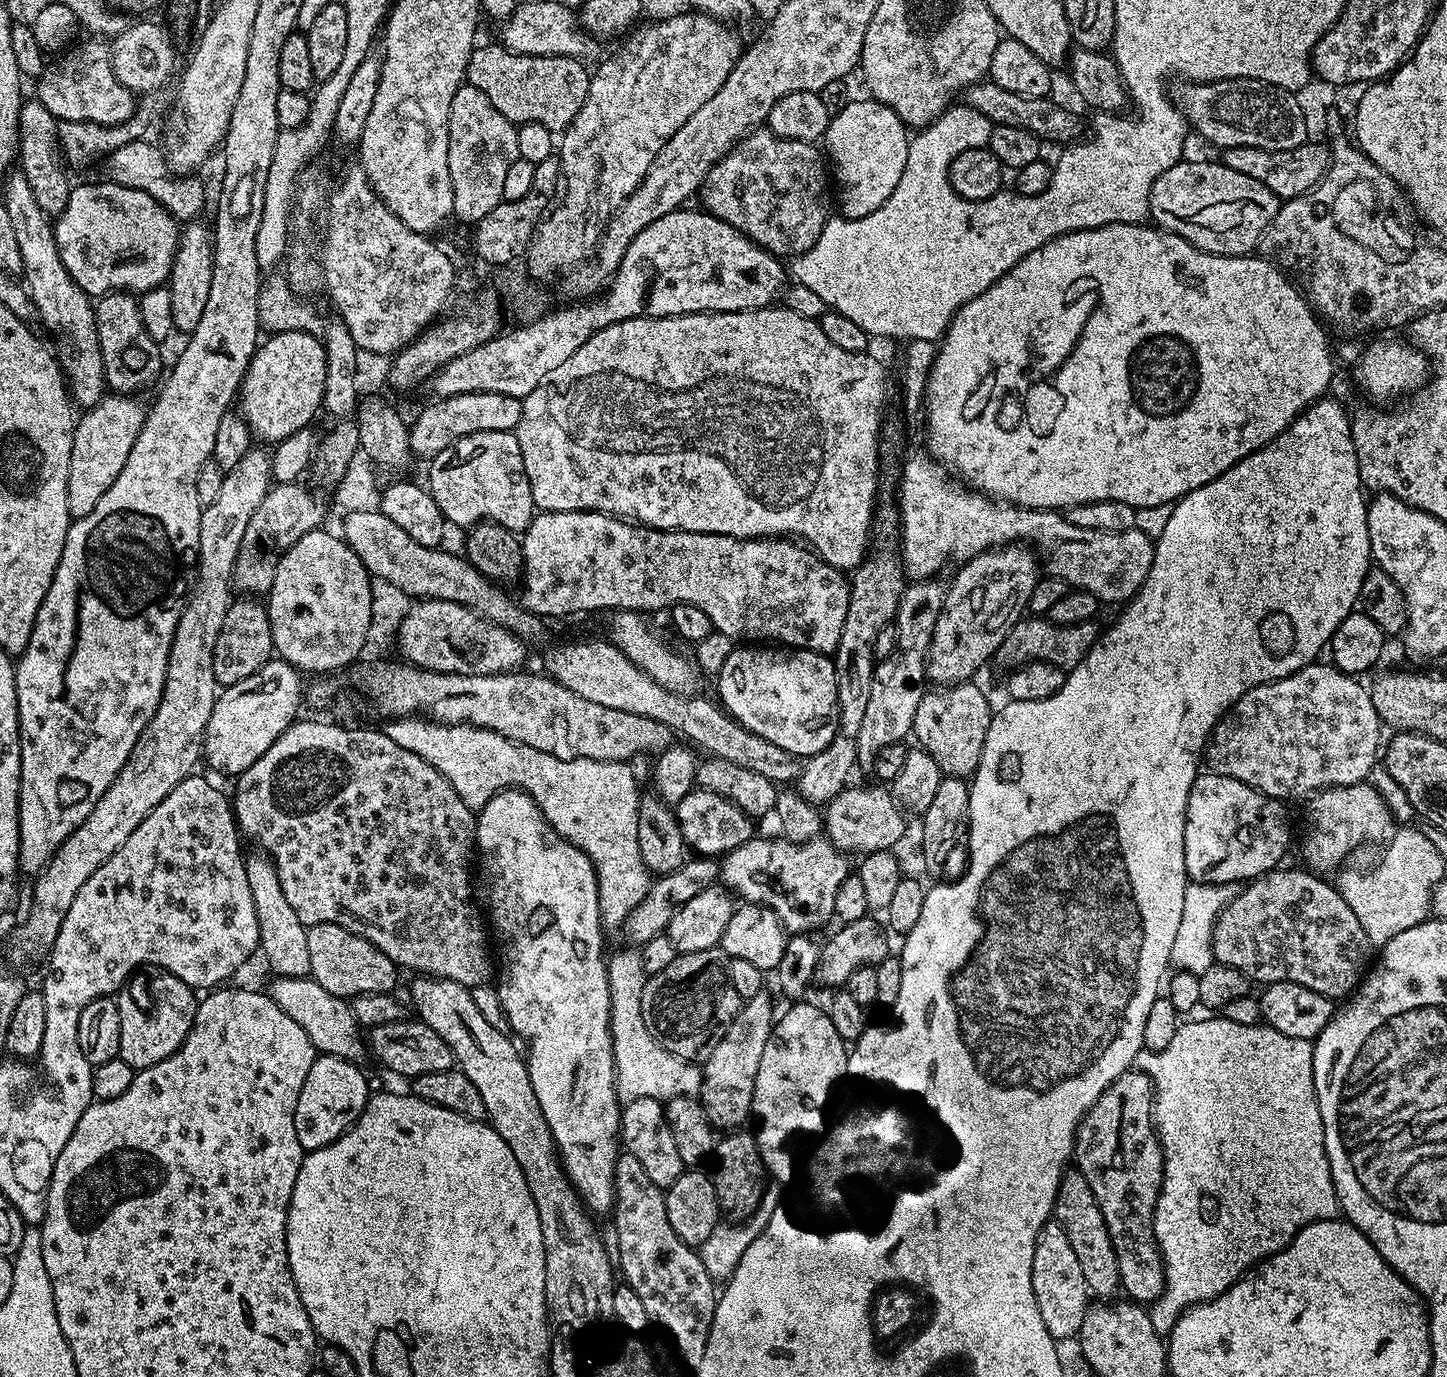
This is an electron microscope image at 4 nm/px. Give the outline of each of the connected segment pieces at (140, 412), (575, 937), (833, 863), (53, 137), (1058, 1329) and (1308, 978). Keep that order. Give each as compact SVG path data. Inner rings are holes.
M108 394L76 422L74 446L70 450L70 478L66 478L66 506L72 520L81 520L98 506L102 494L114 486L114 478L122 474L130 450L144 425L146 404L132 394Z
M505 788L503 792L494 794L494 798L490 798L490 802L486 802L486 806L482 806L478 809L478 815L476 816L476 848L478 849L484 857L479 857L478 868L480 864L480 876L478 872L478 884L484 887L484 900L488 903L487 915L490 917L490 928L493 933L496 932L508 932L508 948L504 948L500 952L500 956L505 960L504 964L504 976L508 980L501 982L500 986L495 989L496 996L499 1000L499 1005L504 1013L504 1018L507 1027L511 1029L517 1037L525 1036L528 1039L528 1048L532 1053L527 1053L526 1063L528 1065L528 1073L530 1074L530 1086L534 1086L534 1094L538 1094L538 1106L542 1106L542 1114L546 1118L546 1122L550 1126L552 1131L552 1137L556 1143L556 1147L560 1153L560 1159L564 1165L564 1175L567 1176L568 1180L572 1183L572 1187L580 1193L580 1199L584 1201L585 1208L588 1209L589 1213L597 1214L596 1212L608 1212L613 1211L614 1205L616 1203L616 1187L612 1179L614 1178L614 1166L616 1165L616 1159L620 1156L622 1151L622 1141L620 1138L620 1110L621 1102L616 1096L616 1067L614 1066L614 1050L612 1049L612 1031L610 1030L610 986L608 985L608 966L604 956L604 935L606 935L605 929L602 927L602 921L600 919L600 907L598 906L598 882L596 881L596 871L594 866L590 862L590 858L582 850L578 850L578 846L574 846L570 841L563 840L557 832L550 826L550 822L546 822L546 818L542 814L542 810L538 810L538 806L534 801L528 797L525 792L520 791L519 788Z
M753 838L742 846L735 848L733 852L725 852L719 861L719 883L727 891L735 894L741 901L750 904L761 904L774 914L782 922L785 933L788 934L812 934L829 919L834 916L834 898L838 895L838 886L850 875L848 868L849 857L833 846L827 838L817 838L805 844L795 844L783 838L777 840L759 840Z
M35 98L25 99L20 105L20 147L18 149L18 168L30 182L30 191L38 198L38 206L50 218L58 217L66 210L72 188L64 173L65 161L62 159L62 145L56 134L57 119L42 102Z
M1057 1222L1046 1223L1038 1230L1038 1238L1034 1242L1032 1285L1038 1302L1038 1316L1046 1322L1046 1330L1050 1330L1052 1337L1057 1342L1064 1342L1071 1336L1072 1339L1079 1337L1080 1327L1090 1307L1090 1293L1066 1230Z
M1277 867L1265 876L1247 881L1241 887L1244 889L1241 892L1239 889L1221 910L1212 931L1213 961L1234 966L1234 970L1242 970L1249 981L1256 983L1257 980L1260 986L1274 982L1298 982L1298 986L1306 986L1323 996L1347 997L1356 991L1362 973L1370 964L1370 945L1366 930L1362 930L1362 922L1358 922L1354 910L1346 906L1346 898L1342 898L1340 891L1329 881L1328 884L1324 881L1327 879L1303 867L1284 867Z

